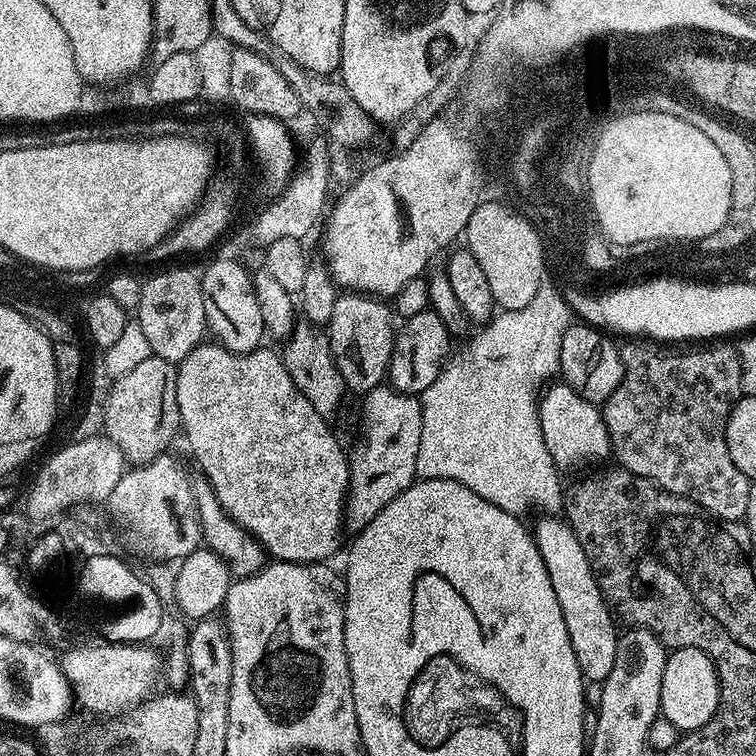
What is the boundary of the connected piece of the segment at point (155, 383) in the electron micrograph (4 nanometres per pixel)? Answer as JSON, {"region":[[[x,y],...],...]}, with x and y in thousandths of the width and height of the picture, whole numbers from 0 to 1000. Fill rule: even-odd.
{"region":[[[202,470],[193,474],[193,479],[188,479],[179,489],[171,489],[167,495],[149,501],[148,515],[138,538],[136,575],[153,586],[171,615],[196,614],[204,606],[218,602],[226,594],[222,591],[226,590],[228,581],[239,570],[233,520],[233,488],[234,483]]]}

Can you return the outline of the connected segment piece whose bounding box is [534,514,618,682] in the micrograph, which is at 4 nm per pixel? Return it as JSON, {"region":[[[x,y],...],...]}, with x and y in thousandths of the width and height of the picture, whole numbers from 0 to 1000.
{"region":[[[730,680],[714,687],[720,688],[712,689],[709,698],[706,693],[709,721],[717,733],[722,759],[728,759],[728,775],[733,775],[738,802],[743,802],[743,817],[749,817],[749,833],[754,833],[759,870],[765,870],[774,901],[796,902],[807,892],[807,881],[812,881],[817,845],[816,832],[810,832],[807,800],[788,774],[783,745],[775,738],[775,728],[770,728],[759,701],[745,687]]]}

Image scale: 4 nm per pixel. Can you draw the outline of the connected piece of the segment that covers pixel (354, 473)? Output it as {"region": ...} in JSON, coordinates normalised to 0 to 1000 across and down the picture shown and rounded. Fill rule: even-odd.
{"region":[[[505,507],[495,516],[480,520],[481,557],[476,561],[476,578],[460,598],[460,656],[455,660],[455,704],[470,706],[479,702],[487,692],[532,648],[550,639],[553,616],[553,585],[558,585],[558,542],[552,525],[532,521],[524,513]]]}

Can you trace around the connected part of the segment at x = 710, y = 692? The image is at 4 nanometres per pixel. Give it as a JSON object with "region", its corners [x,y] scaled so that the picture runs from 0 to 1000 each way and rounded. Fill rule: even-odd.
{"region":[[[892,857],[884,864],[881,886],[876,886],[873,946],[886,950],[901,970],[922,968],[952,934],[952,898],[944,876],[922,857]]]}

